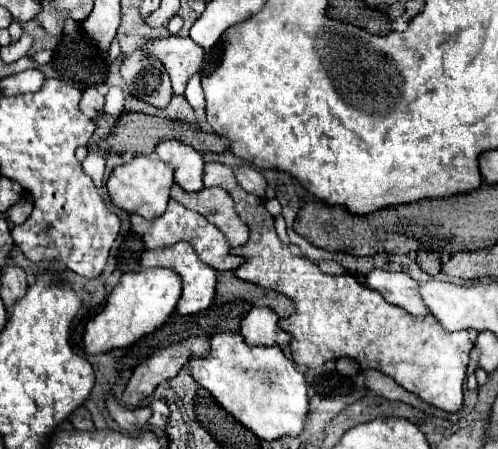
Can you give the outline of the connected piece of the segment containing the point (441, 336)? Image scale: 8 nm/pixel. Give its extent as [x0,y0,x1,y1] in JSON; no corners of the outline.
[203,162,477,412]

